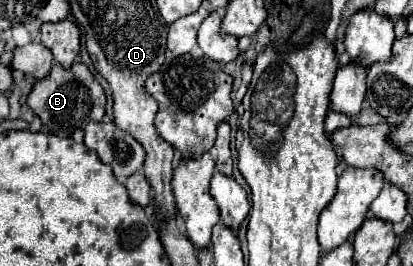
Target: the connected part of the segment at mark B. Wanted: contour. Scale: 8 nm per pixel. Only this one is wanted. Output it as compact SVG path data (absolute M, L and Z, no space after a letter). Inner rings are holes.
M74 63L70 69L54 65L50 75L46 79L36 81L36 85L32 87L28 95L28 105L42 119L42 123L48 123L54 131L84 129L90 121L102 121L106 95L102 85L96 81L96 77L84 63Z

